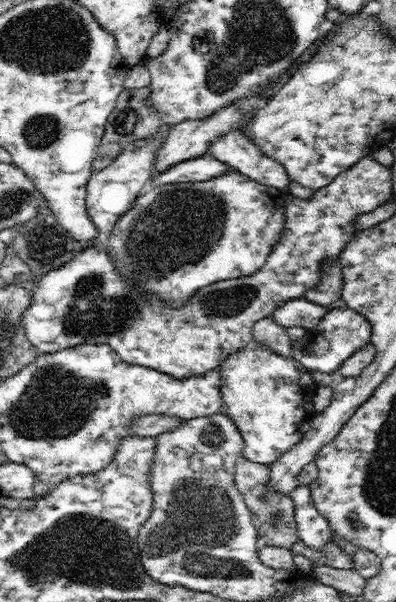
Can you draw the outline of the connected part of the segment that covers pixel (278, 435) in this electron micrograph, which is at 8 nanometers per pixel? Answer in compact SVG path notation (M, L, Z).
M248 344L239 353L229 355L220 368L222 405L243 436L242 455L249 461L273 463L310 430L318 385L300 361L278 355L265 345Z

